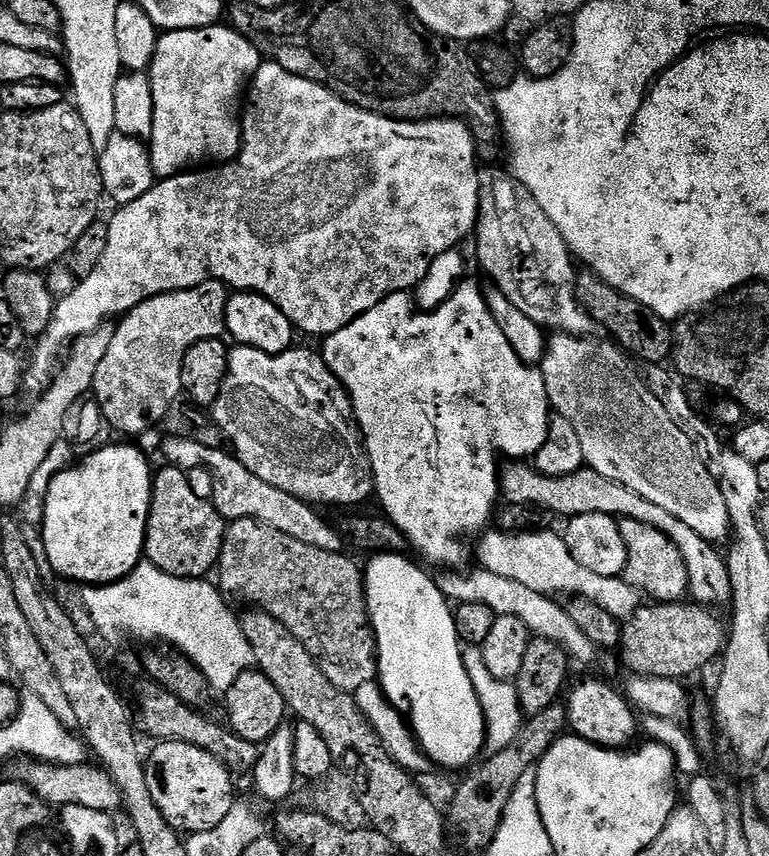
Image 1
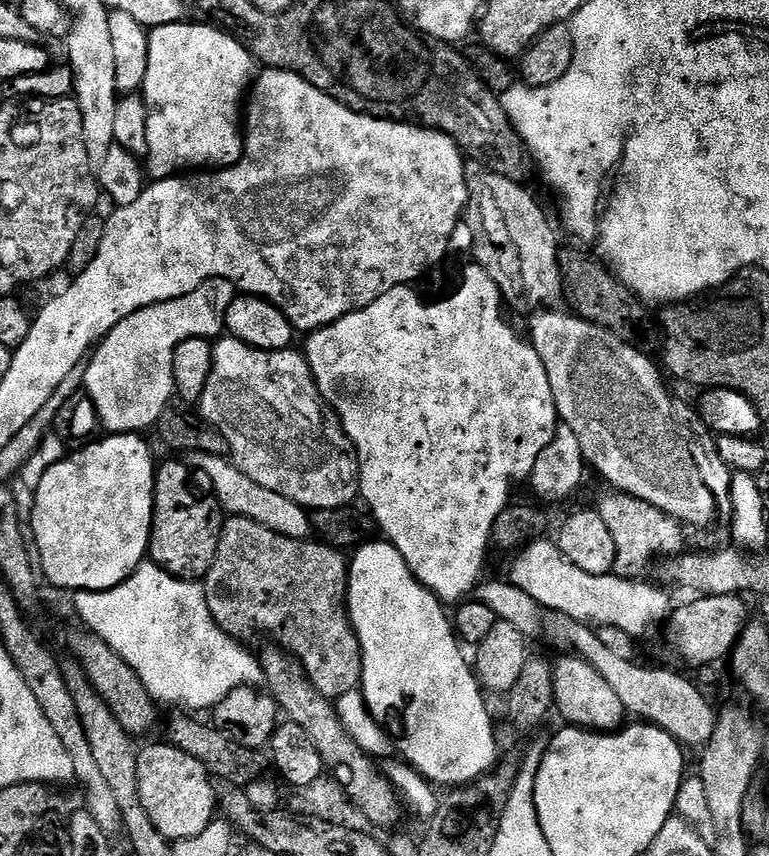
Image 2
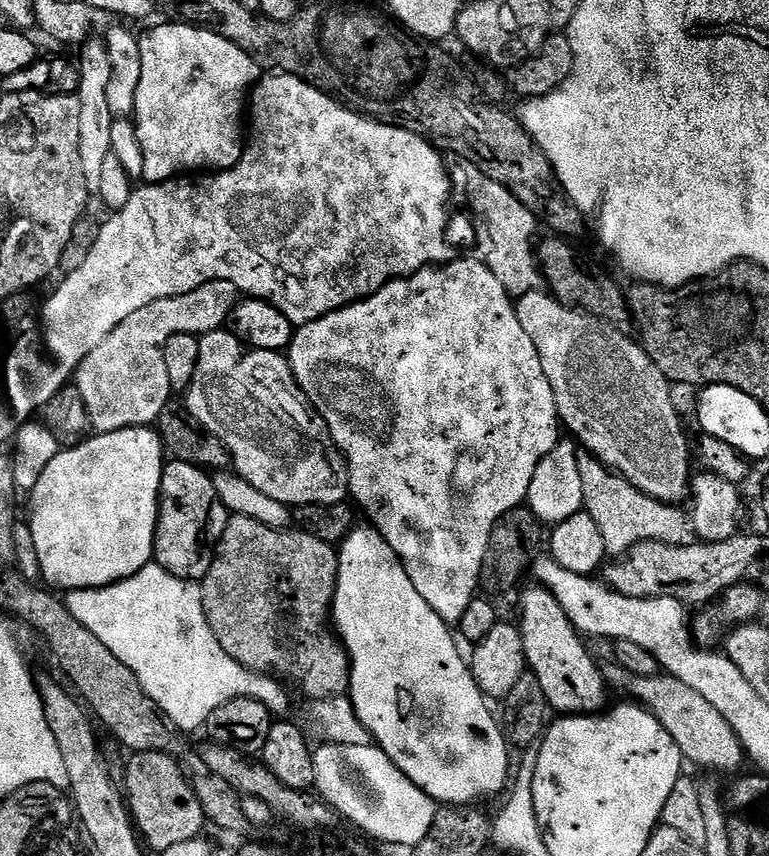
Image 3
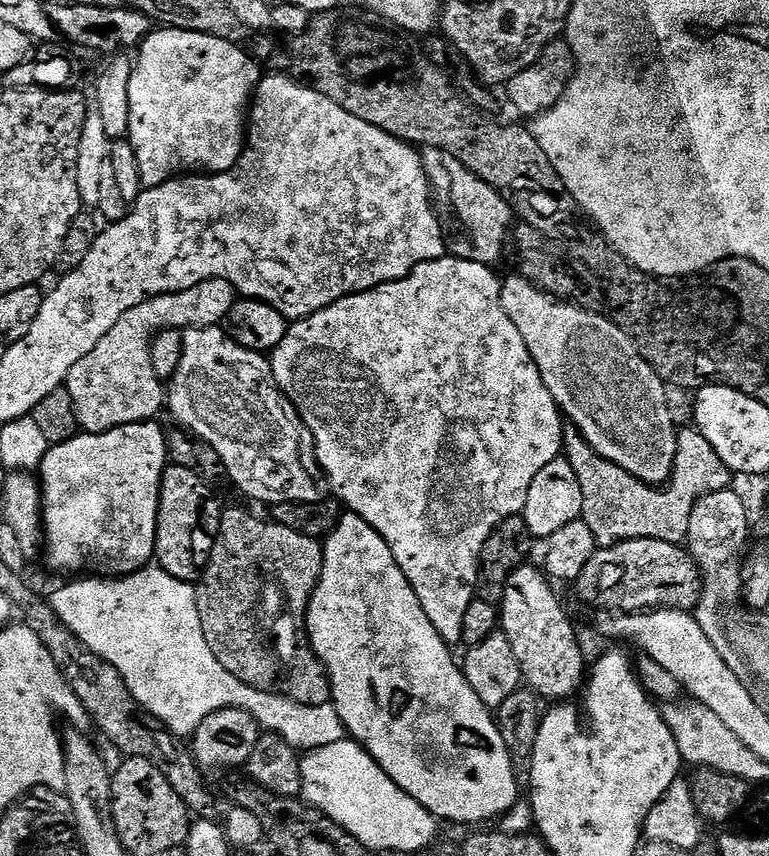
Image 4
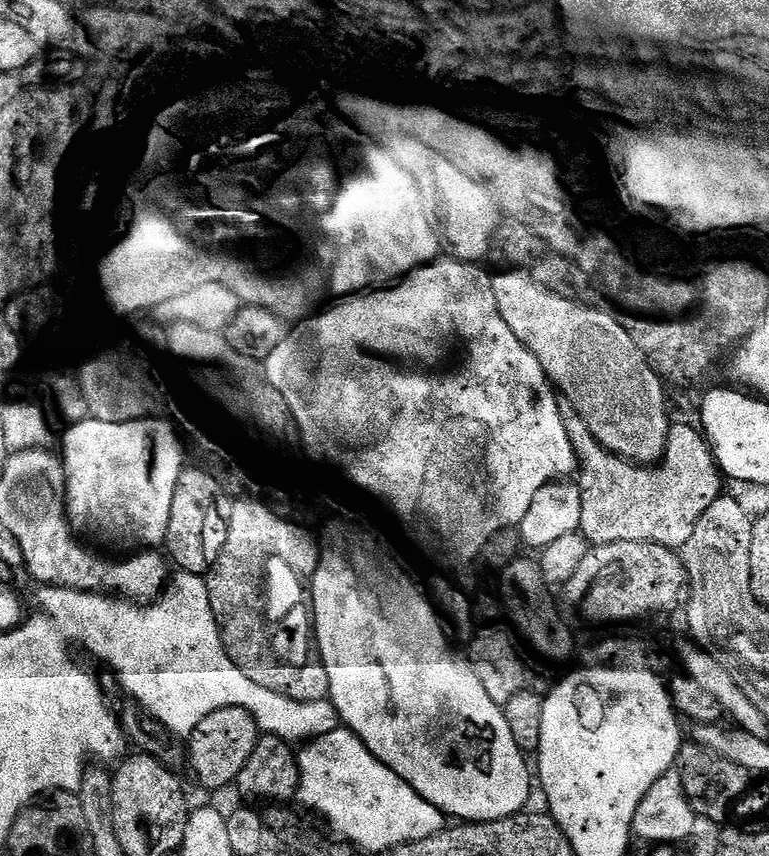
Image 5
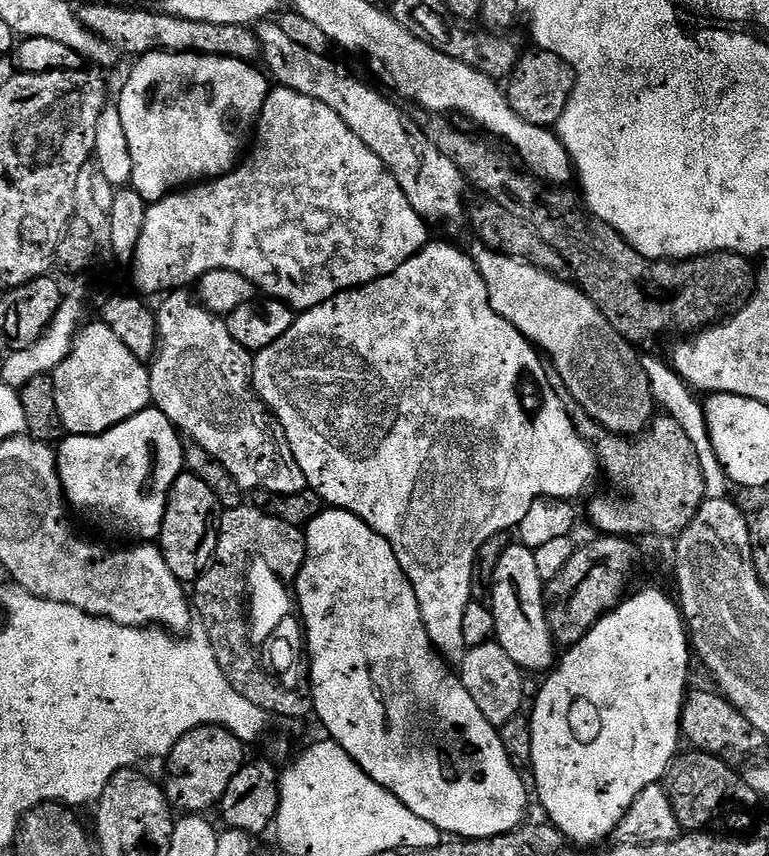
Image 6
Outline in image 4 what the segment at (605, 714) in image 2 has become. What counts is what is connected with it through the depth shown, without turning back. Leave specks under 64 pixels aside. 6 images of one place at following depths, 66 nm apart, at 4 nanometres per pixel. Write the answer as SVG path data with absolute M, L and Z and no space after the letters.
M526 563L510 574L504 587L500 623L514 650L514 658L518 658L523 683L537 697L552 700L548 702L568 702L586 684L584 652L580 649L576 628L551 588L549 577L539 567L532 567L531 563Z

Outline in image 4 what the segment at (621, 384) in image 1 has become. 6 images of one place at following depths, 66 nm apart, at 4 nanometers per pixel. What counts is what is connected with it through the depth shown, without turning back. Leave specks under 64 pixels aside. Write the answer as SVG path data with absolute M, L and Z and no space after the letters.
M513 274L509 280L505 279L500 286L500 304L506 310L506 314L510 318L510 322L514 322L514 326L518 326L518 334L522 334L522 338L526 342L526 350L530 350L530 354L534 358L534 362L538 366L538 370L542 374L542 382L546 382L546 390L550 390L550 394L554 398L554 402L559 406L561 413L565 419L575 428L579 429L583 437L586 438L587 444L590 445L596 453L602 458L606 458L610 462L614 462L618 466L622 466L622 470L626 470L630 474L634 474L634 478L638 478L647 484L663 486L668 483L672 477L672 471L676 465L676 451L678 450L678 424L672 421L672 408L668 405L668 386L660 375L644 358L637 348L637 344L633 342L624 328L618 327L611 317L607 315L599 316L596 310L589 310L584 306L577 306L567 302L558 302L556 297L548 295L547 292L535 287L532 283L519 274Z

